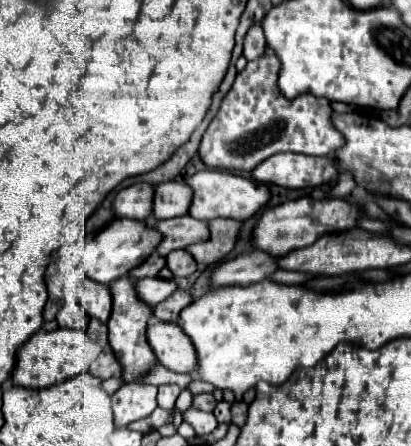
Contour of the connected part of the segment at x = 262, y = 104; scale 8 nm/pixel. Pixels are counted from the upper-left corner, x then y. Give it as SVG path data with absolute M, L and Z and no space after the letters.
M267 46L261 58L247 62L245 70L237 74L233 88L223 98L221 108L205 130L197 150L207 168L251 172L257 164L279 152L327 156L335 154L345 144L343 134L331 122L331 102L315 98L309 92L287 100L277 86L279 70L281 62Z

